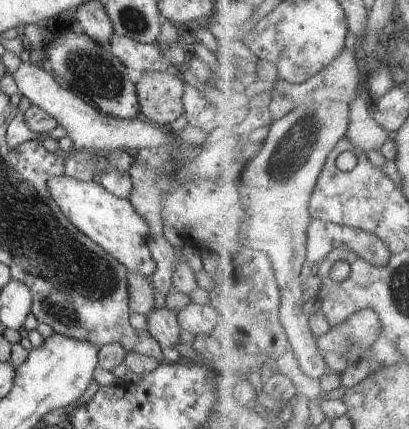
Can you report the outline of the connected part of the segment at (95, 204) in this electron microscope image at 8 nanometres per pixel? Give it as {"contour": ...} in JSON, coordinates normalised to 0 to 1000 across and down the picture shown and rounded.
{"contour":[[[161,406],[122,413],[115,438],[122,459],[152,490],[161,510],[259,590],[286,604],[308,627],[318,634],[337,634],[359,648],[379,636],[384,613],[359,569],[362,522],[337,501],[313,464],[274,455],[240,422],[208,424]]]}

